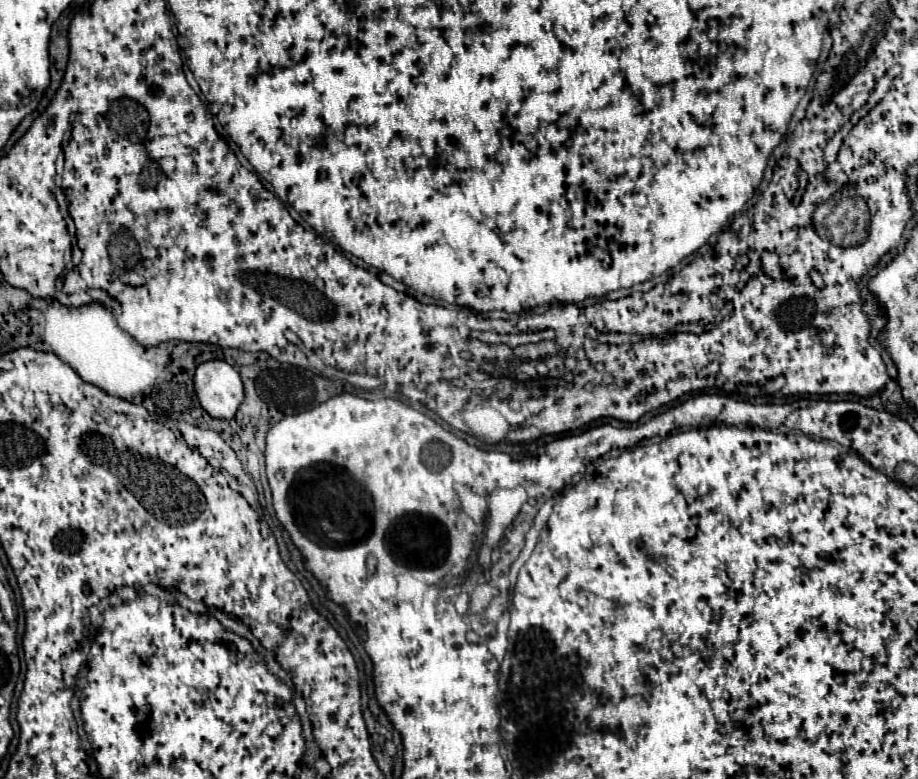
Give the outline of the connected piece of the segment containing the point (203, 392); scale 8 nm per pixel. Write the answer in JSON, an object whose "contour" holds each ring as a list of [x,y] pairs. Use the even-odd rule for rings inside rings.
{"contour":[[[211,360],[197,366],[193,384],[201,406],[213,418],[231,420],[243,402],[243,384],[239,372],[225,360]]]}

